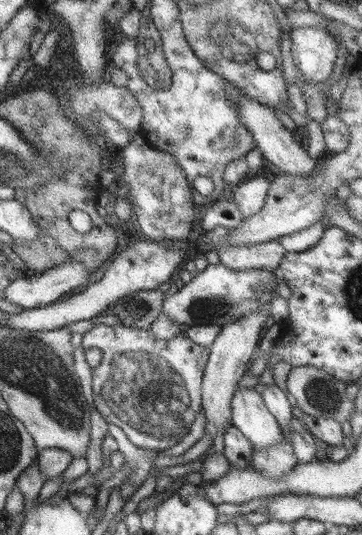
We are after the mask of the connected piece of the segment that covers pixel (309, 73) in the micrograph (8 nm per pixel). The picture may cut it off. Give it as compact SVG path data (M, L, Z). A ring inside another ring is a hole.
M322 27L292 28L292 57L297 69L311 84L327 82L335 71L339 41Z

